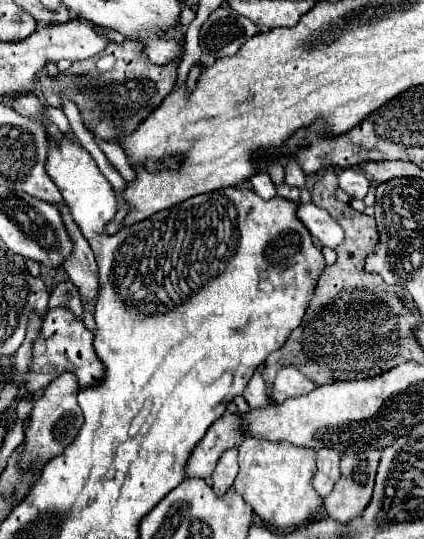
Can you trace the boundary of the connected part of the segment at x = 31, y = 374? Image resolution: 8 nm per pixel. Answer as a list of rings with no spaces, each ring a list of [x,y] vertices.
[[[50,309],[44,315],[44,325],[40,337],[34,341],[34,365],[28,371],[28,379],[24,387],[32,393],[38,389],[44,389],[48,383],[52,383],[60,373],[70,371],[78,377],[80,387],[92,387],[96,379],[104,373],[104,367],[100,367],[100,361],[96,359],[96,351],[92,351],[92,331],[84,325],[82,319],[78,319],[68,309]]]

